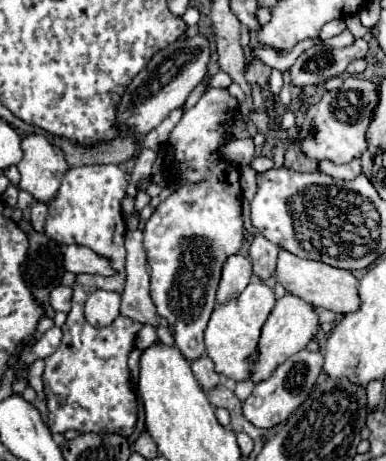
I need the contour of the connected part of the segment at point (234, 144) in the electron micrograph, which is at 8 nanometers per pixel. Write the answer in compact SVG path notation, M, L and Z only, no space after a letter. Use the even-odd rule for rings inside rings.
M229 139L219 148L219 153L224 160L231 161L235 167L249 165L255 157L253 139Z

